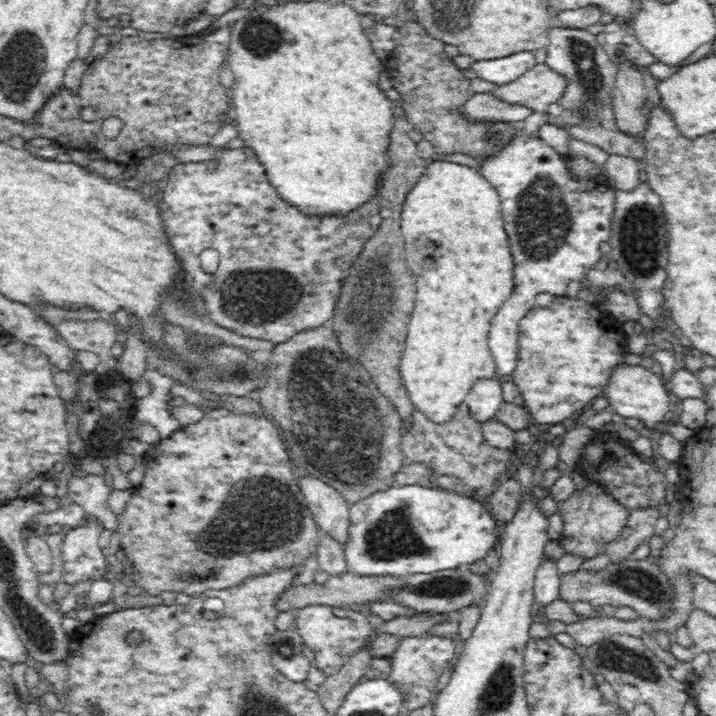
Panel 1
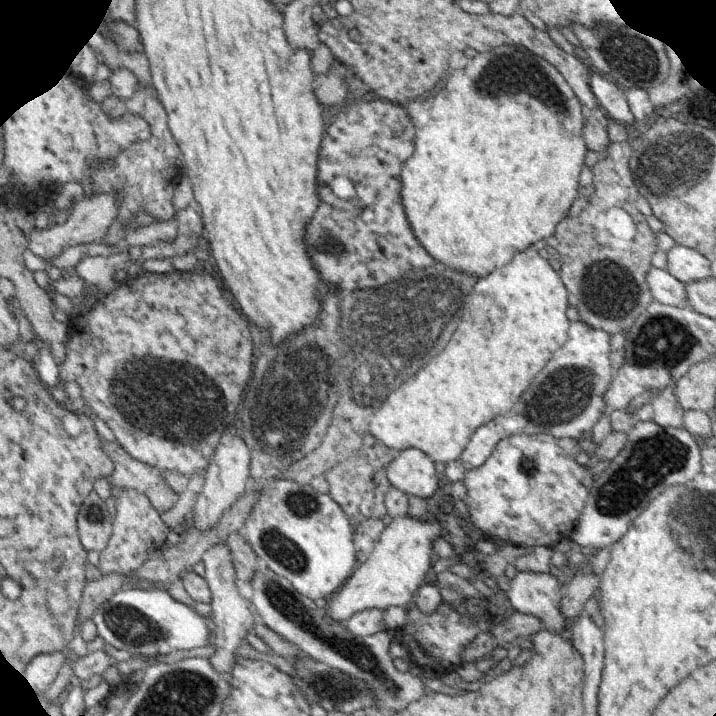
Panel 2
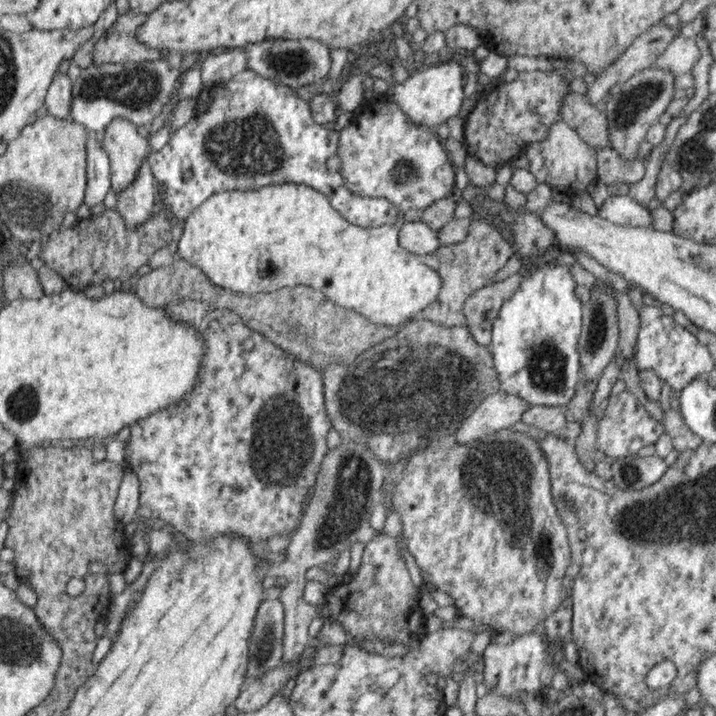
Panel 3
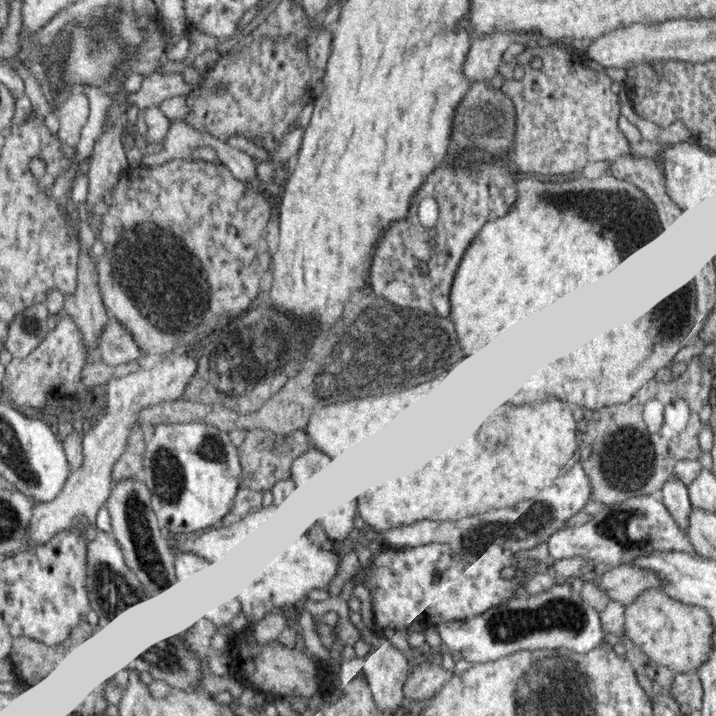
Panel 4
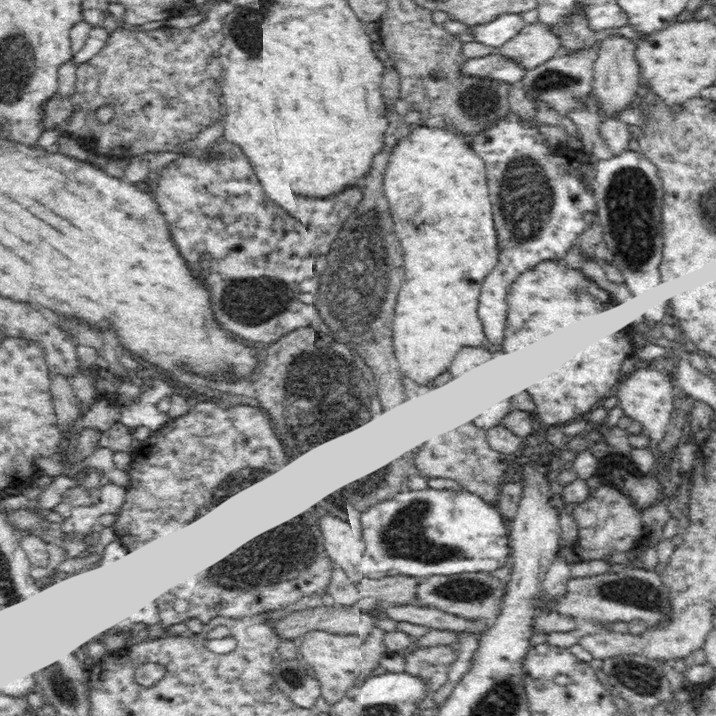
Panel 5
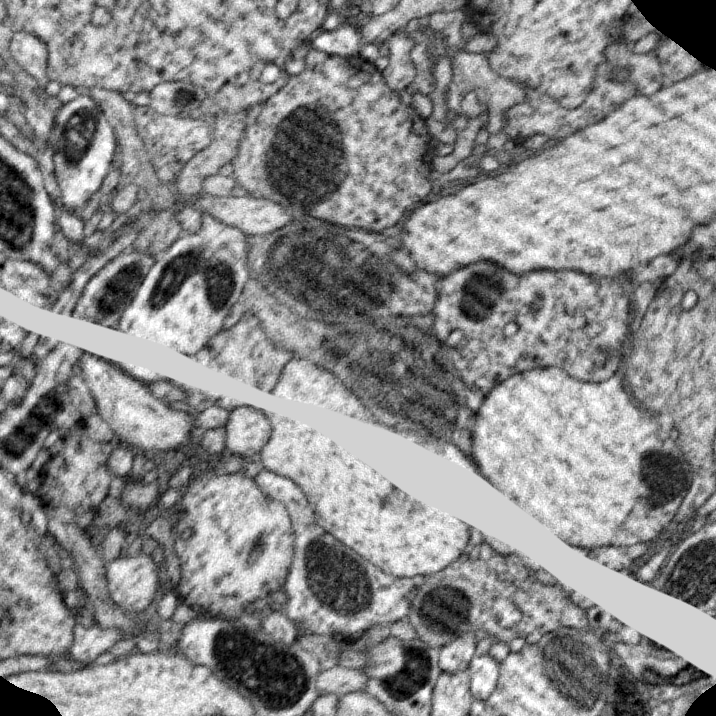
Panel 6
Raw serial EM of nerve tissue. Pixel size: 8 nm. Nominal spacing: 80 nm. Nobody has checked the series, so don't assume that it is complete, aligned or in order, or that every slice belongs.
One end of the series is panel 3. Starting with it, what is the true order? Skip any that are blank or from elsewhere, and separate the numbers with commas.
3, 1, 5, 6, 2, 4

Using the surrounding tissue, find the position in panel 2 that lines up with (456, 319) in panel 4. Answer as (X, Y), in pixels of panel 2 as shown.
(434, 259)

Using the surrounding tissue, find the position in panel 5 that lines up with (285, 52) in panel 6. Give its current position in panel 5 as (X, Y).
(189, 638)

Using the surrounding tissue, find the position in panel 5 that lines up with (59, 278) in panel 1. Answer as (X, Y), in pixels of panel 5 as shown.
(51, 271)

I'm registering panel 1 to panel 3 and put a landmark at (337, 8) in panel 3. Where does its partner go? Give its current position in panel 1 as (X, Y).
(700, 282)

